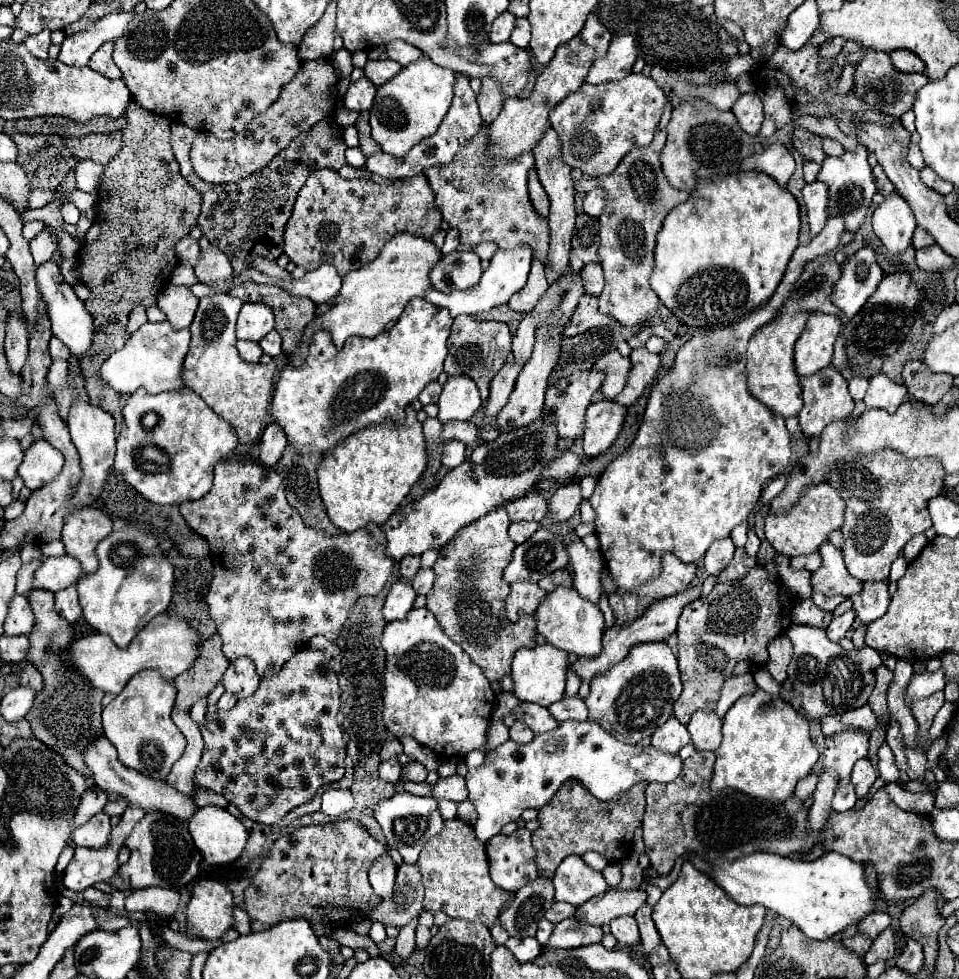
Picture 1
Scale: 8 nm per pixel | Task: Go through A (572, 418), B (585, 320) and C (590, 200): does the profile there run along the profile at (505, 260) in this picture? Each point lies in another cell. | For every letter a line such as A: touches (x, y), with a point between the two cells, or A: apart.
A: apart
B: apart
C: apart

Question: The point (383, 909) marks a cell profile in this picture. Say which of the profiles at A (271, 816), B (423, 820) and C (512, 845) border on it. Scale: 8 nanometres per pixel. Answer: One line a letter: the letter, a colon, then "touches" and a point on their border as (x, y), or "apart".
A: apart
B: touches (409, 863)
C: apart

